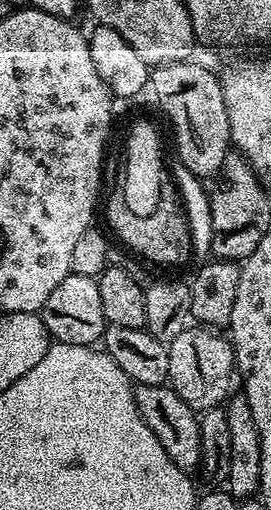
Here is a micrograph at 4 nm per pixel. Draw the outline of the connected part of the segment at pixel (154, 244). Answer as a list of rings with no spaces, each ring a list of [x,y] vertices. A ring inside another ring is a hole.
[[[165,181],[161,185],[161,201],[157,201],[157,209],[153,209],[149,217],[137,217],[137,213],[131,212],[129,205],[125,205],[122,190],[115,189],[115,192],[107,199],[105,227],[114,238],[116,235],[133,254],[140,255],[141,258],[148,259],[159,267],[175,267],[178,263],[192,258],[189,221],[186,219],[182,197],[179,196],[178,189],[171,181]]]

